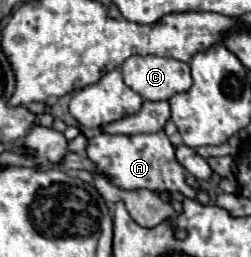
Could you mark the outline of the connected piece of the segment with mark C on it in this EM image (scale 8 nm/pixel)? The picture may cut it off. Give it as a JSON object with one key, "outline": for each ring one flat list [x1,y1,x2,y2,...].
{"outline":[[132,55,124,61,122,65,122,75,124,75,124,83,136,91,138,95,142,95,148,101,168,101,172,95,188,91,192,87,192,77,190,77,190,65,178,59,170,59,170,57,158,57,158,55]]}

